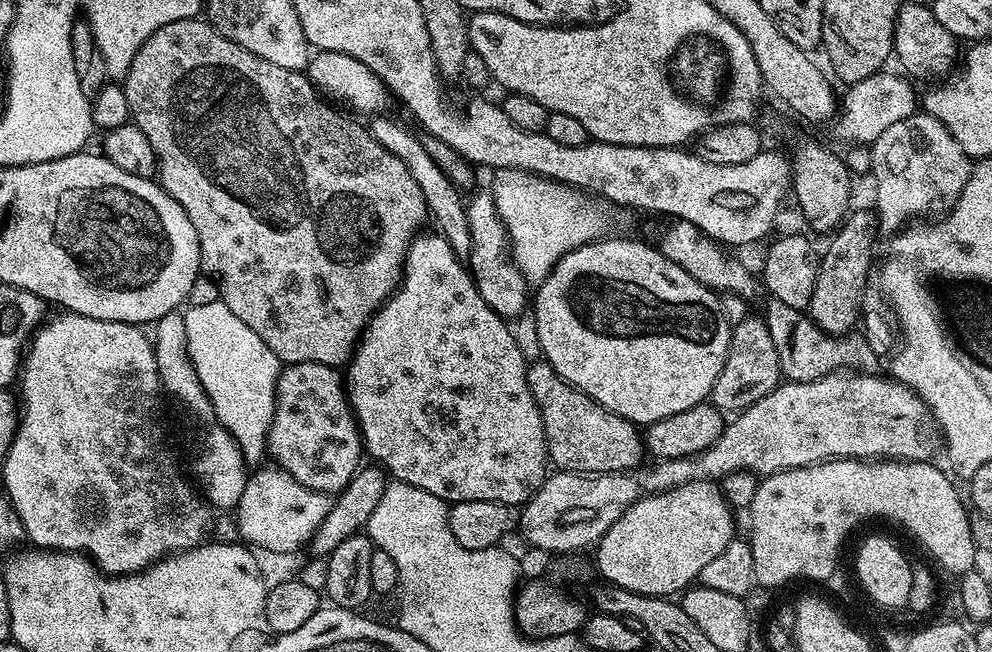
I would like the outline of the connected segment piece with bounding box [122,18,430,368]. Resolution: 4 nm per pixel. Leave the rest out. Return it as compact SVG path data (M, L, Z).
M204 18L175 20L154 30L154 34L142 42L138 54L134 54L134 62L130 62L122 87L126 102L130 102L131 123L136 124L138 130L150 138L150 146L154 146L160 187L170 194L170 198L174 198L174 202L178 202L178 206L182 206L182 210L186 210L198 234L200 267L203 275L220 287L220 300L238 318L242 318L242 322L246 322L246 326L250 326L250 330L254 330L254 334L258 334L270 350L274 350L281 365L298 362L318 362L331 368L347 365L356 350L356 341L372 315L400 287L408 247L423 229L420 227L430 220L426 198L406 168L406 162L390 154L386 146L374 142L363 123L351 120L356 118L329 103L303 71L286 70L286 66L266 62L266 58L258 58L258 54L242 50L242 46L230 42L230 38L223 36Z

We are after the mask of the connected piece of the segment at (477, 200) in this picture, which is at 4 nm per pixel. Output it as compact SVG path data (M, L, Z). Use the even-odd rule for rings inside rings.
M491 191L476 192L466 200L468 221L470 222L470 242L472 250L466 257L467 267L476 282L476 289L482 298L499 316L515 318L525 311L524 303L529 303L530 286L525 282L519 265L516 264L508 243L508 231L496 209Z

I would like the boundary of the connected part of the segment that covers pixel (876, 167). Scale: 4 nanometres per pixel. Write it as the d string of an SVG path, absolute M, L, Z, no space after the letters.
M914 114L910 118L902 118L902 122L894 122L870 146L872 152L872 170L870 180L876 183L875 219L881 233L896 234L909 223L911 216L932 218L937 214L947 214L960 203L965 188L969 187L972 176L973 161L954 142L954 134L938 122L938 118L927 114Z

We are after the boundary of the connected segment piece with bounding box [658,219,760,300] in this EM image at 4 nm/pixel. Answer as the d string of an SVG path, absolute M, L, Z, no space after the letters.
M677 219L669 224L672 225L661 234L658 247L662 255L670 258L670 262L682 266L696 281L715 292L733 292L745 300L752 300L760 291L759 279L755 279L738 259L728 256L717 241L706 237L693 223Z

